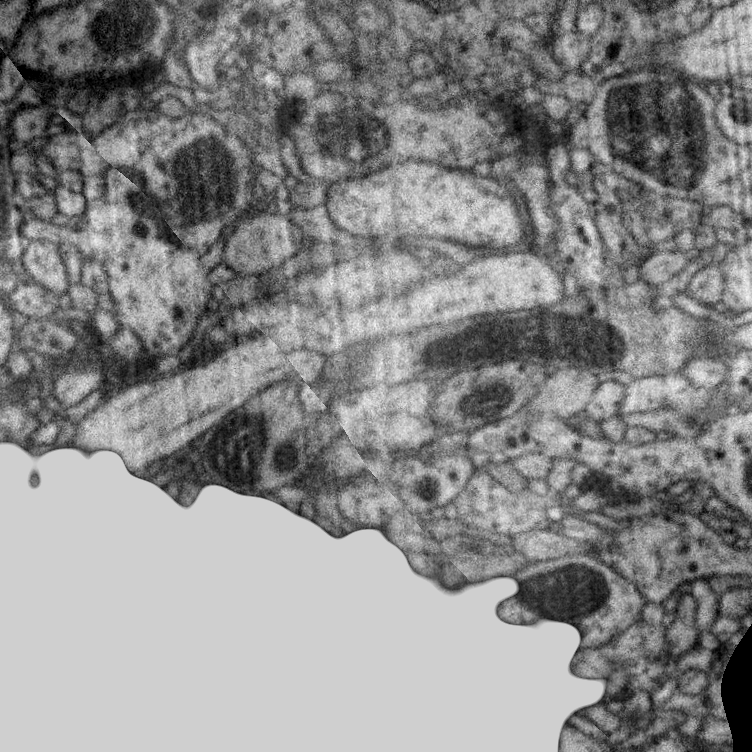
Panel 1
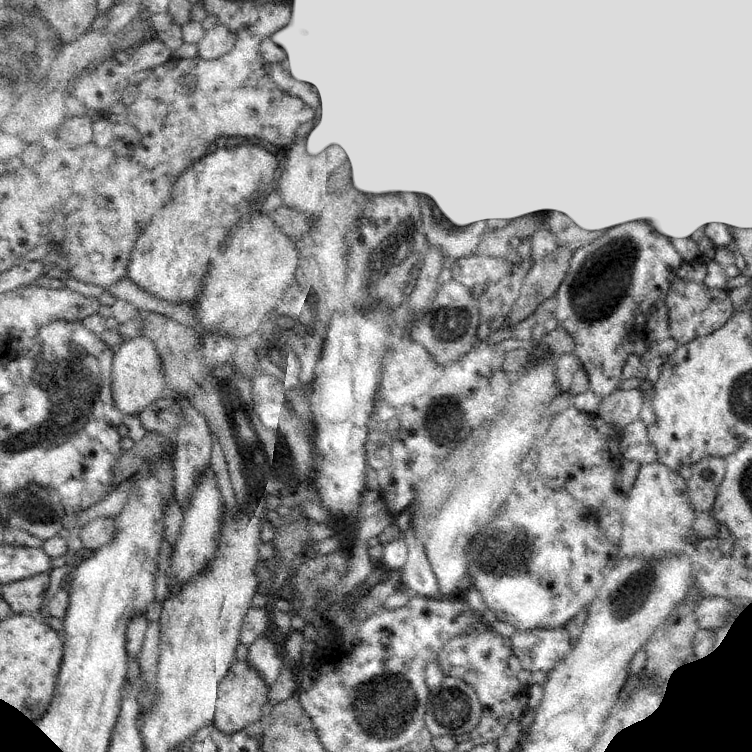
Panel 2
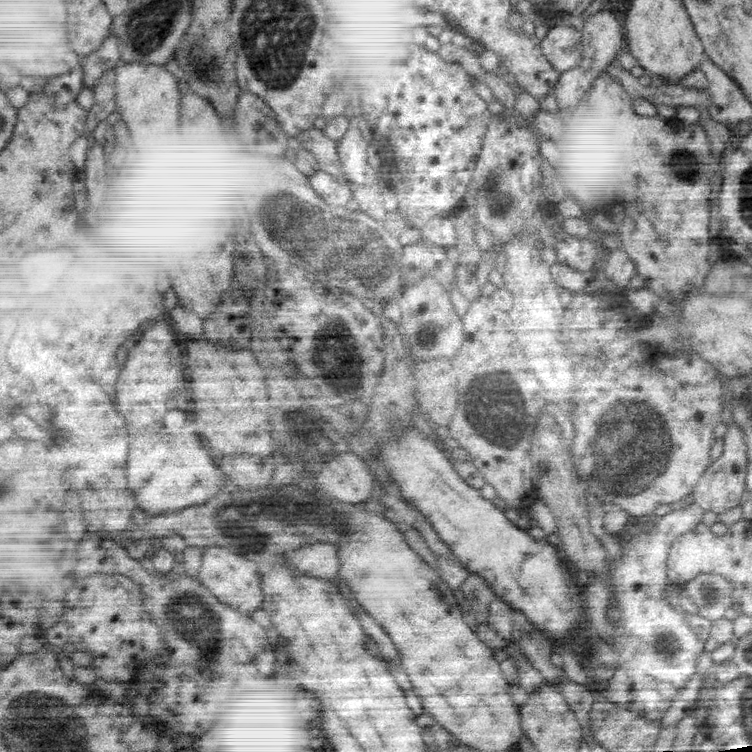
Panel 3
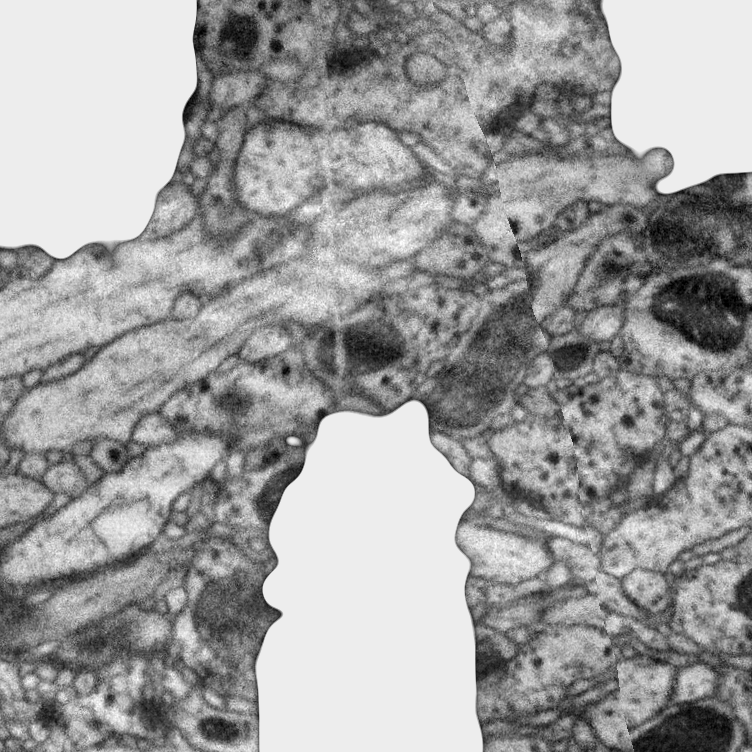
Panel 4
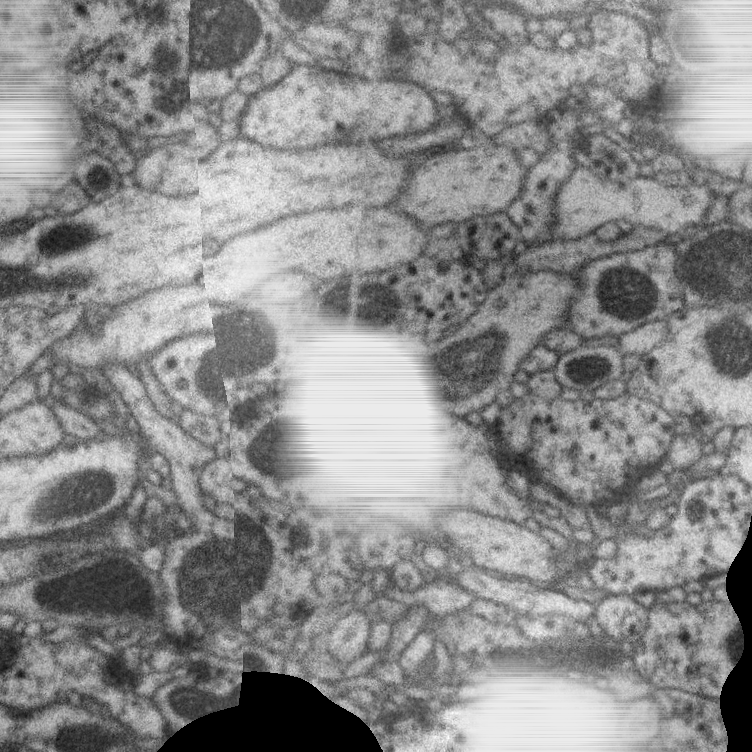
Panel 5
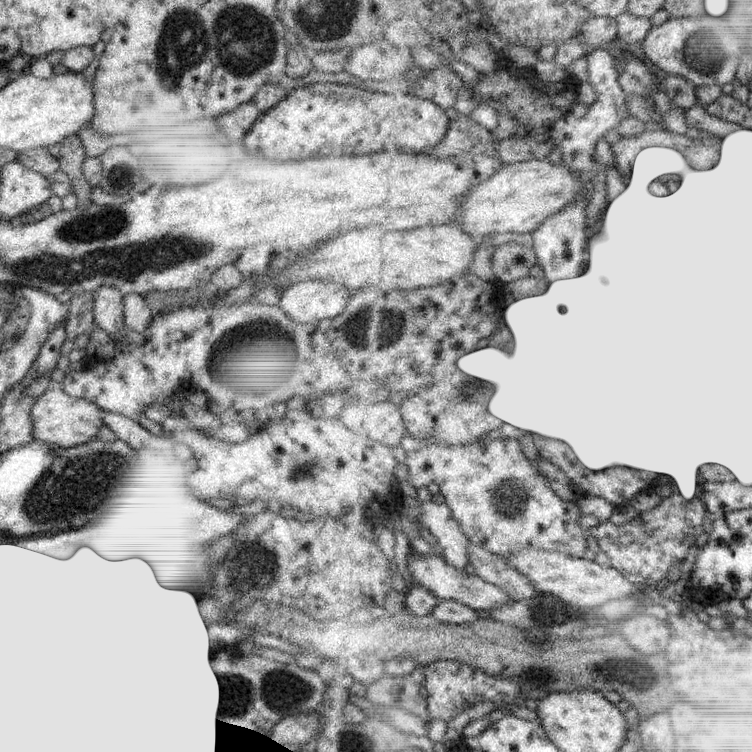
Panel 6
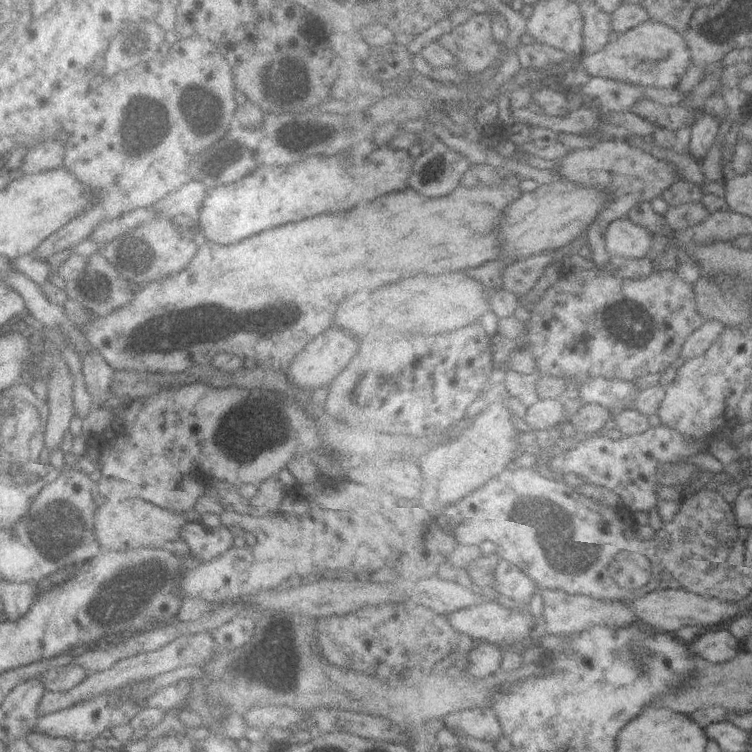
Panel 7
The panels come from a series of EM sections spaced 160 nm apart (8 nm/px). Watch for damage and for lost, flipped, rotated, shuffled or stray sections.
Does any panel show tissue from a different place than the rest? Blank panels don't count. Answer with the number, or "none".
none

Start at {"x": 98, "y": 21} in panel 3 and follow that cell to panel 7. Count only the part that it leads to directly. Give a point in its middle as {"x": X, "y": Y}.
{"x": 751, "y": 194}

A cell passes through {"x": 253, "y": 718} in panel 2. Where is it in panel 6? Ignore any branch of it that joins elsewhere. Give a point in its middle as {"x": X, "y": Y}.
{"x": 61, "y": 420}

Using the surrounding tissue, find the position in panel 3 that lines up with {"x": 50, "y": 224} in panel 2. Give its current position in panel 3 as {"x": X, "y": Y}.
{"x": 56, "y": 526}

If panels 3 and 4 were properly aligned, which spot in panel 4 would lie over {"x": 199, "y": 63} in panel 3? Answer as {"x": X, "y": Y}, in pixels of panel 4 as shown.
{"x": 682, "y": 224}

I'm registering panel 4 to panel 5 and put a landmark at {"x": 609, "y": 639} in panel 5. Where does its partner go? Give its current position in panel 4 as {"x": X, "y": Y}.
{"x": 636, "y": 617}

